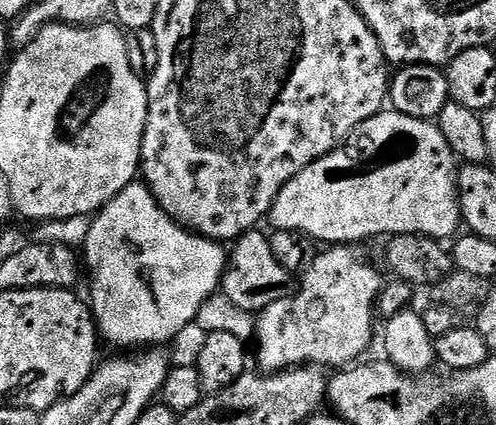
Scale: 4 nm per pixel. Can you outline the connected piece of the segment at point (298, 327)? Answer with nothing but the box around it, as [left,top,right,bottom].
[257,244,384,372]

